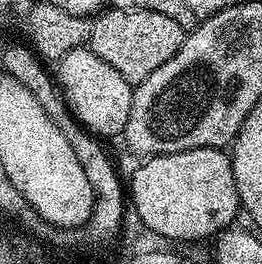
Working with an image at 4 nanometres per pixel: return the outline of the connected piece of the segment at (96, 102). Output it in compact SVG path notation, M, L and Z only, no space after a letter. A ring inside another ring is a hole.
M85 44L56 59L55 66L55 82L70 114L98 139L124 135L133 103L134 87L131 83L123 80L107 60L99 60L99 56L95 56L95 52Z

